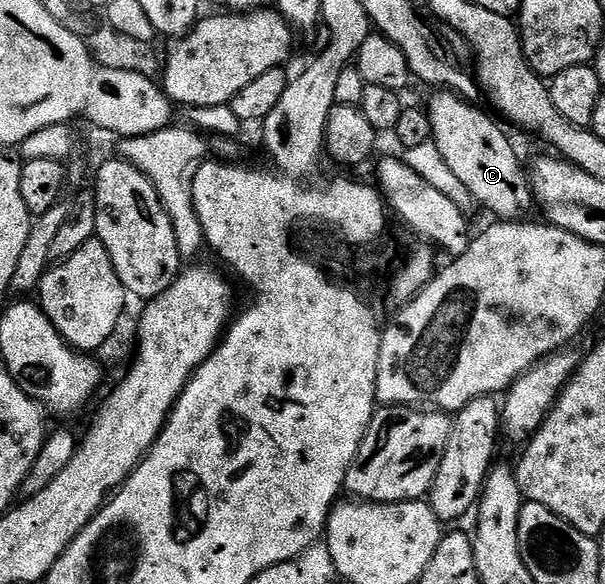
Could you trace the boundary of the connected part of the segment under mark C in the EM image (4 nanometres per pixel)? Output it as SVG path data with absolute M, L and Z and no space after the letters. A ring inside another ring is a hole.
M437 92L427 105L427 113L431 120L432 142L435 148L439 148L443 160L455 172L455 177L471 192L474 203L478 207L486 206L491 213L497 214L501 220L521 220L526 217L529 209L534 209L535 203L532 198L532 190L529 187L526 167L521 167L521 162L517 159L517 150L513 147L513 142L501 131L502 123L498 121L492 113L484 114L479 107L473 106L472 101L461 98L452 92Z

